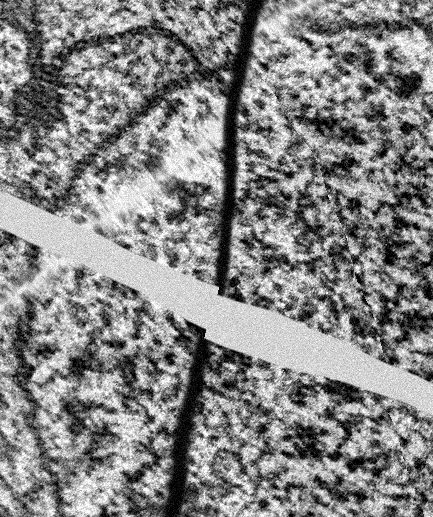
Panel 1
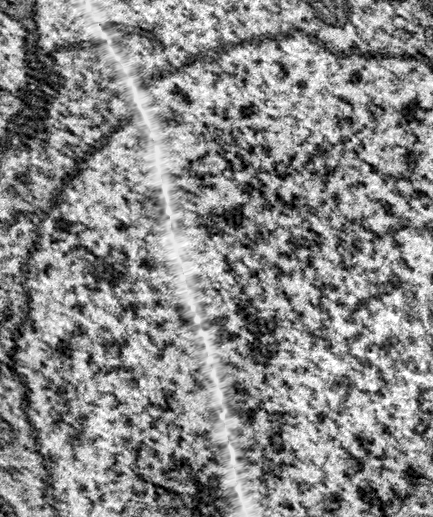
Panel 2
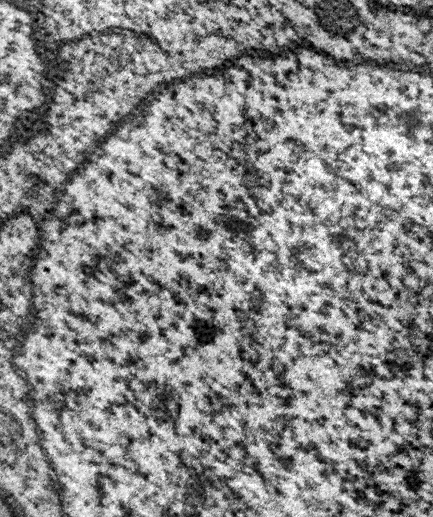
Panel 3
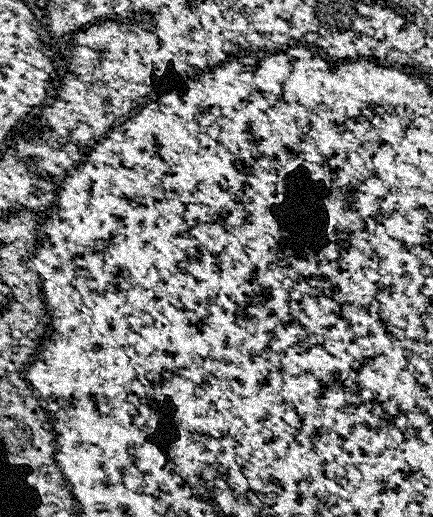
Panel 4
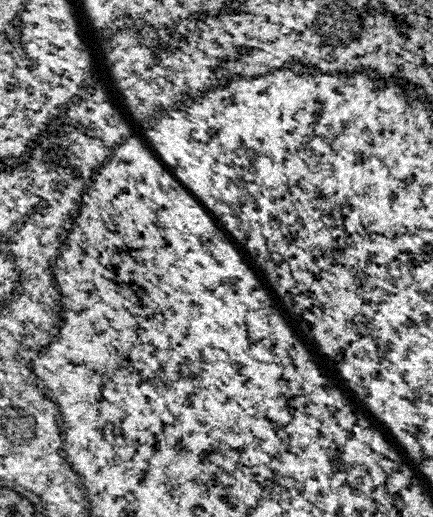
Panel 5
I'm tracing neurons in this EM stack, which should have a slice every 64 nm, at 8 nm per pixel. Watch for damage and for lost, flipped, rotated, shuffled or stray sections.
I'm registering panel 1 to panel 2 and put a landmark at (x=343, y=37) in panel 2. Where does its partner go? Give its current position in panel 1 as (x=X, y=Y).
(x=335, y=17)

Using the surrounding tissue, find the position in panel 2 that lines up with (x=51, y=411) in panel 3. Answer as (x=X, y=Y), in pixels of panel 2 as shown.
(x=53, y=418)

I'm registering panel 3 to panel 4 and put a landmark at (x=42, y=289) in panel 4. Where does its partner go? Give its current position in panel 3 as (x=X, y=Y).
(x=36, y=282)

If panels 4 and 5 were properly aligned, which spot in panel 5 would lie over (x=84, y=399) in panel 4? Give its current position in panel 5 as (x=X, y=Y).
(x=87, y=386)

